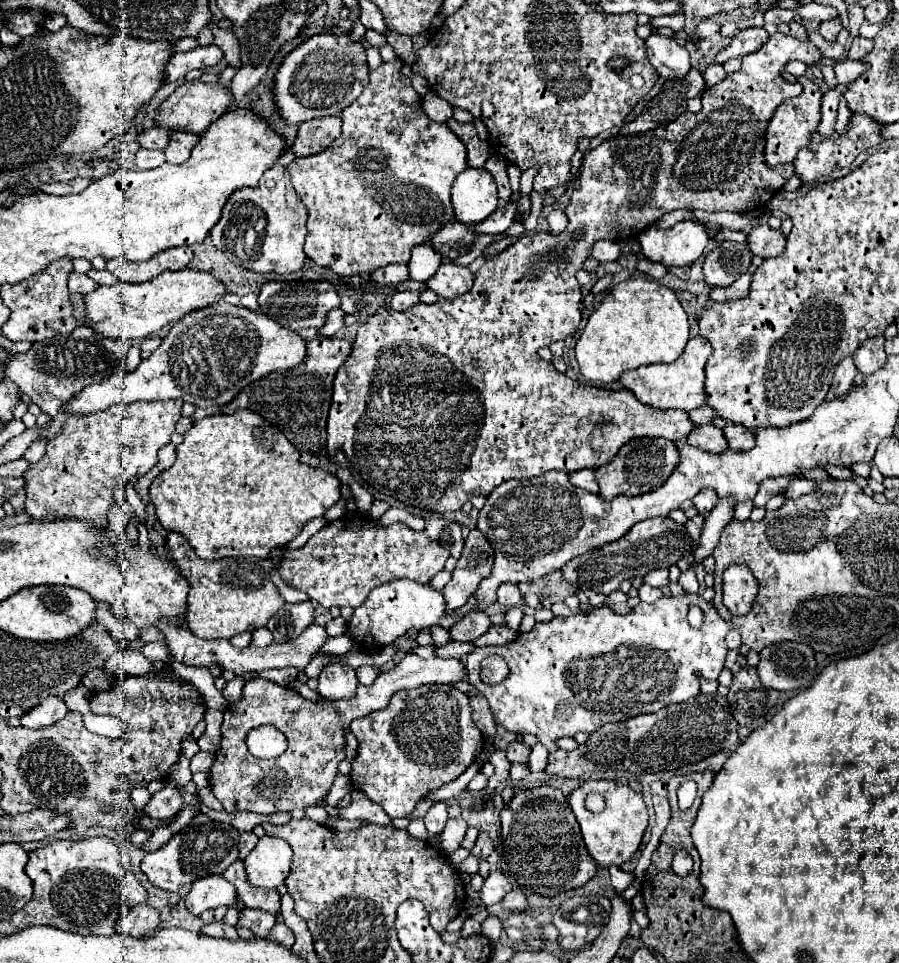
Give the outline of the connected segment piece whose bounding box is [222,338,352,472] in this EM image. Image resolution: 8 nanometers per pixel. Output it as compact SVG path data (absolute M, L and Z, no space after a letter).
M308 340L308 354L304 362L286 372L272 372L252 384L248 384L232 402L222 406L226 414L234 414L240 408L260 414L264 420L274 424L286 434L286 438L300 452L300 460L308 466L318 466L322 470L334 472L336 468L328 462L326 454L326 418L332 400L332 380L336 370L344 364L352 350L346 340Z

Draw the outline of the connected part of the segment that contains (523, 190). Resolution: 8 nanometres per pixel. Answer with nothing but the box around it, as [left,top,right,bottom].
[520,168,534,196]

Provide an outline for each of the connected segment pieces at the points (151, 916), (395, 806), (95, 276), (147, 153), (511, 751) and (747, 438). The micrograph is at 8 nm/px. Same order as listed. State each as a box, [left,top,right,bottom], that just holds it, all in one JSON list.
[[116,906,160,938],[350,684,484,820],[88,268,116,286],[136,148,166,170],[506,742,532,762],[724,424,756,450]]

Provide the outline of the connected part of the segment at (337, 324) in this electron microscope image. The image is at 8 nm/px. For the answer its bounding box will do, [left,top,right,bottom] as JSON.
[320,308,346,336]

